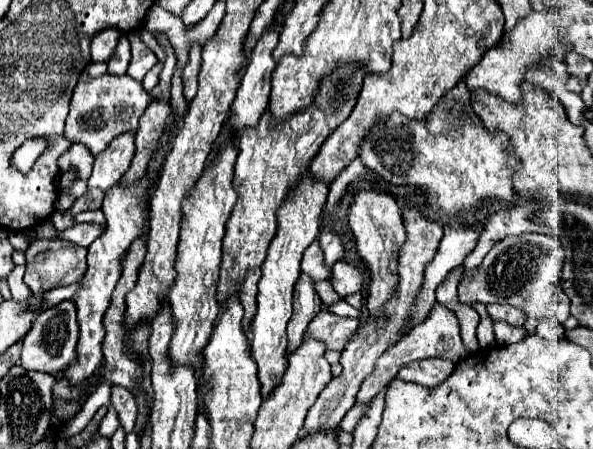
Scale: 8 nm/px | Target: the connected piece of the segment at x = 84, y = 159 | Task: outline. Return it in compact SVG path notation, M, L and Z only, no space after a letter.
M73 144L69 148L69 152L59 156L59 170L61 172L67 172L71 166L77 168L77 176L81 180L87 178L87 172L91 172L91 166L93 166L93 156L85 150L85 146Z

